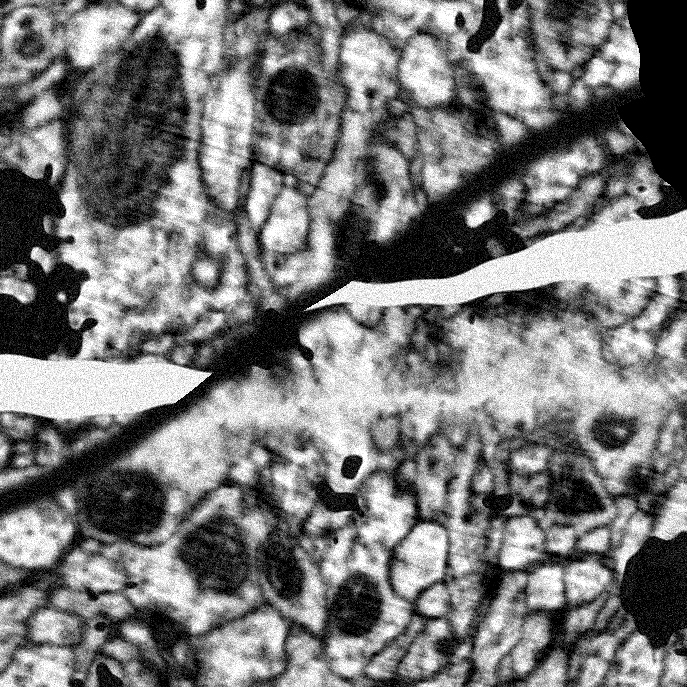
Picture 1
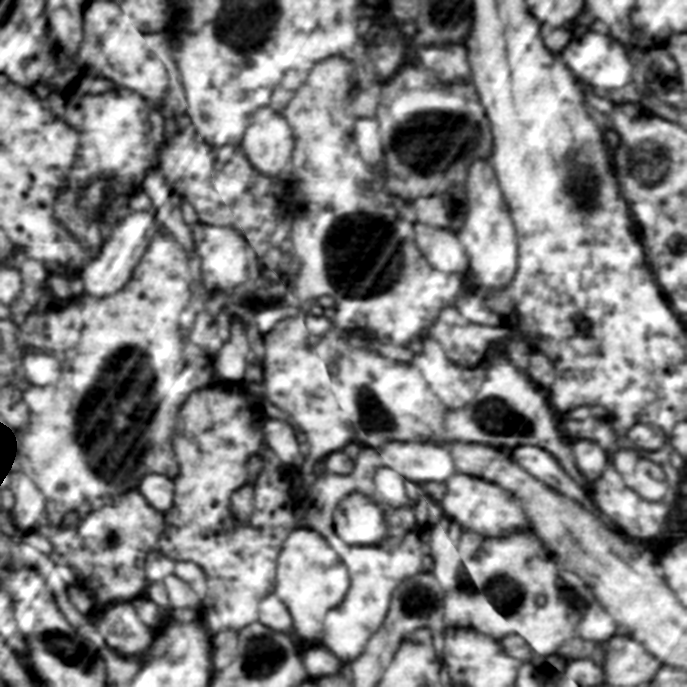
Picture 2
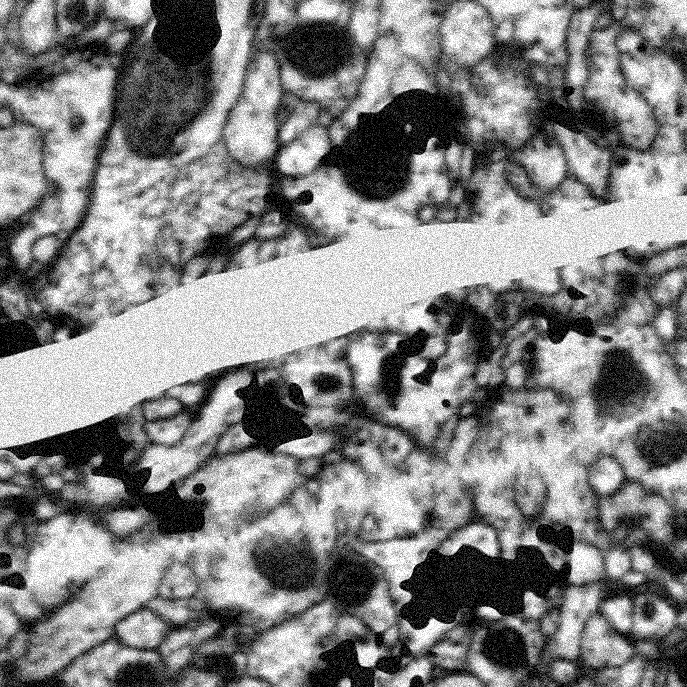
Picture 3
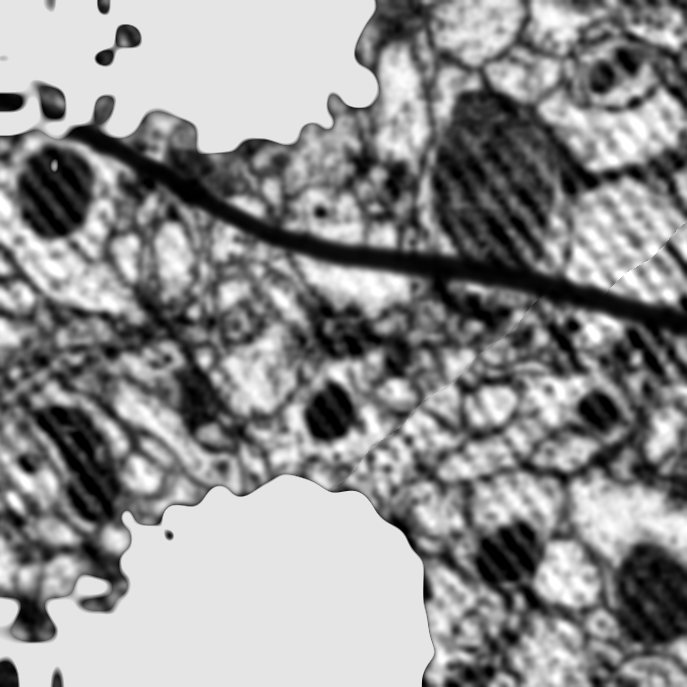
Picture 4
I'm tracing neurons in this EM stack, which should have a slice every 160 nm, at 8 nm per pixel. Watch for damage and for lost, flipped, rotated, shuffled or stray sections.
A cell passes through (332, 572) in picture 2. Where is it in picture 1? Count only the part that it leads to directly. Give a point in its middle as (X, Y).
(421, 561)

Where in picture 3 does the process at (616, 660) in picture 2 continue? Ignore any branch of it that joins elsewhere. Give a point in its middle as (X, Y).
(143, 629)

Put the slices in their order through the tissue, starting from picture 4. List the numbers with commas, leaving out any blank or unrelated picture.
4, 1, 3, 2

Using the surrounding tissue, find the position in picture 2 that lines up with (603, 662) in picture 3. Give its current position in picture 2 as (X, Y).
(173, 663)

